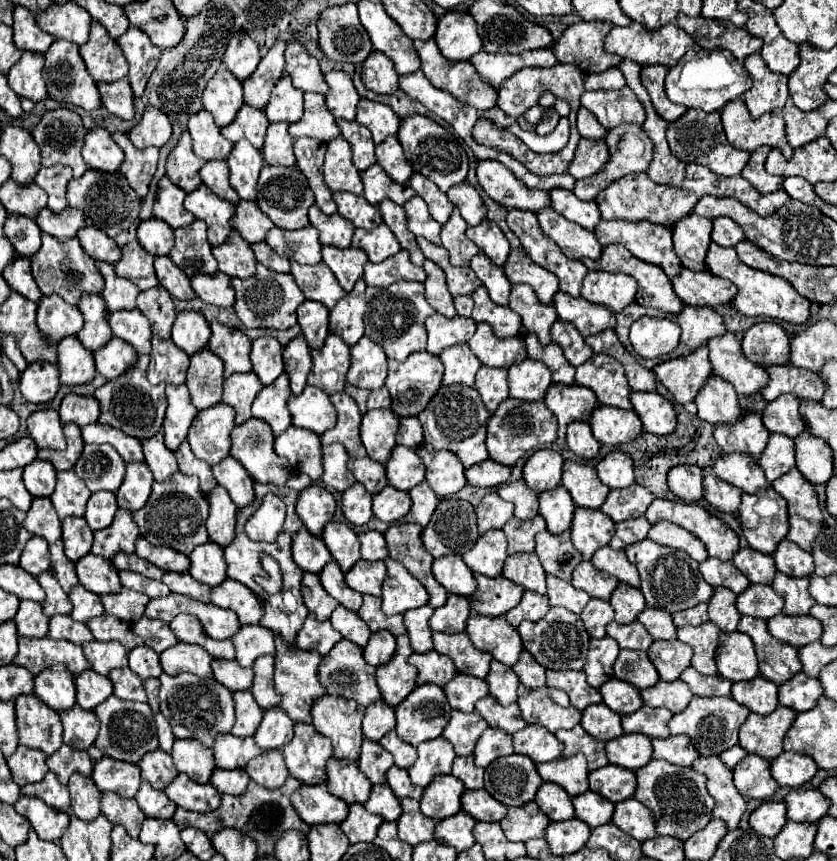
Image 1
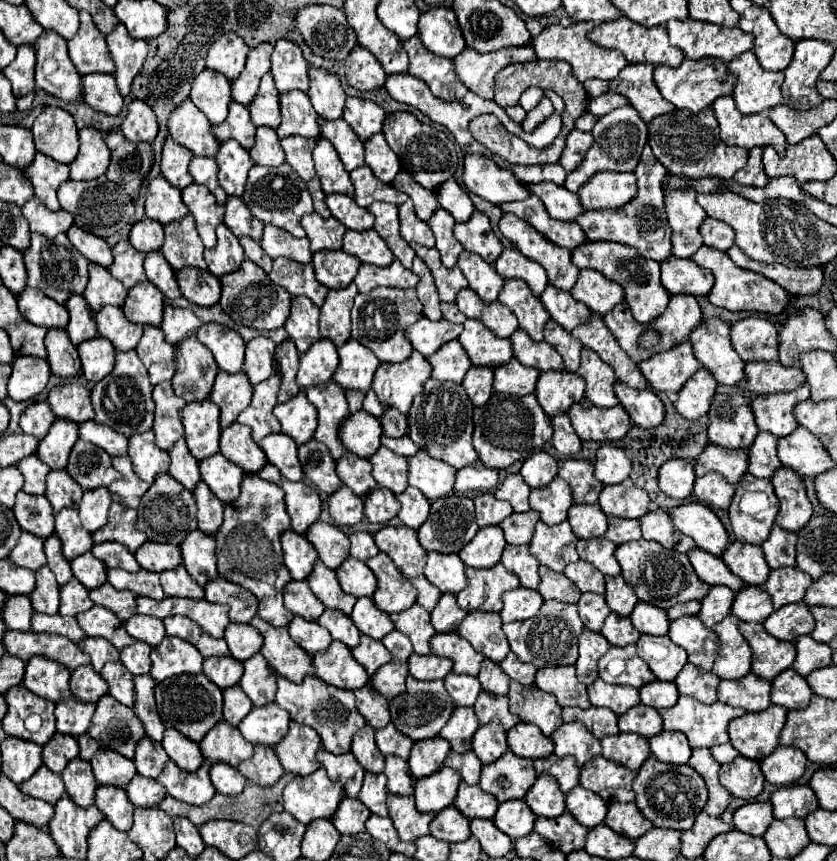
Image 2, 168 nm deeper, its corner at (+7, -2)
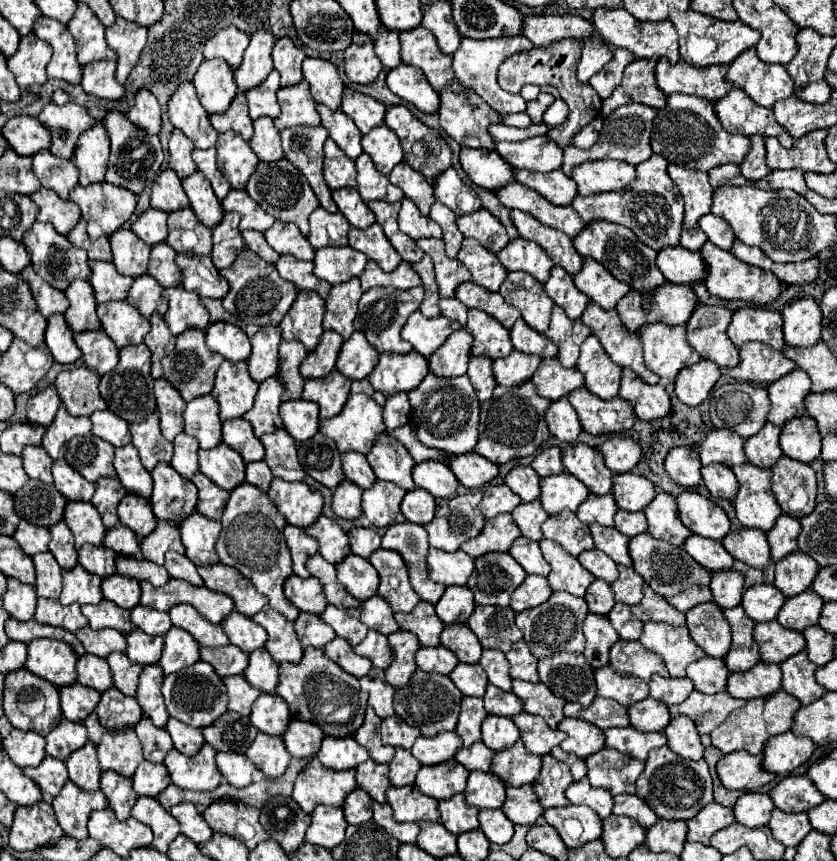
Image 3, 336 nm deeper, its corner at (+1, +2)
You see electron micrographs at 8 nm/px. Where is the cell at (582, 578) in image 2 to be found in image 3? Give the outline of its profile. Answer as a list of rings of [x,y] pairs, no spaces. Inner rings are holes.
[[[586,550],[586,552],[578,554],[578,562],[586,570],[590,570],[590,574],[594,574],[598,580],[604,580],[604,582],[612,584],[618,578],[616,564],[600,550]]]

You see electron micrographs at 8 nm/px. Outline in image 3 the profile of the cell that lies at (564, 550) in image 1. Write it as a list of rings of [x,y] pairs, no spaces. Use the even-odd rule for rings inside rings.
[[[560,512],[558,516],[550,516],[542,524],[542,534],[546,540],[558,542],[572,556],[594,548],[588,524],[582,524],[574,512]]]

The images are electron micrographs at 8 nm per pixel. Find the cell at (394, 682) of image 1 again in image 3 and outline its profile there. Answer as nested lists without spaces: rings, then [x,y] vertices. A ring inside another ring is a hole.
[[[398,630],[398,632],[390,634],[388,640],[390,640],[390,646],[394,652],[394,660],[384,670],[386,682],[392,684],[394,688],[402,688],[408,684],[410,676],[418,668],[414,662],[414,654],[420,648],[420,644],[418,644],[418,638],[406,630]]]

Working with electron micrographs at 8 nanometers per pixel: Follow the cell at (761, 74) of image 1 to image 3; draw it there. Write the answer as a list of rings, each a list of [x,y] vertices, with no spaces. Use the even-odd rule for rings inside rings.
[[[750,48],[746,52],[742,52],[742,56],[738,56],[738,60],[734,60],[730,64],[730,70],[728,70],[728,80],[738,86],[740,90],[744,90],[756,104],[760,106],[774,106],[778,100],[786,100],[792,96],[792,78],[790,74],[786,72],[786,68],[782,64],[766,64],[758,58],[756,50]]]

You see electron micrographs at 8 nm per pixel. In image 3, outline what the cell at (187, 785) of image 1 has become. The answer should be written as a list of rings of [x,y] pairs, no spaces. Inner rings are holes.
[[[210,744],[196,756],[184,756],[178,750],[170,750],[164,760],[172,782],[184,790],[214,790],[222,784],[222,774],[216,768],[216,750]]]

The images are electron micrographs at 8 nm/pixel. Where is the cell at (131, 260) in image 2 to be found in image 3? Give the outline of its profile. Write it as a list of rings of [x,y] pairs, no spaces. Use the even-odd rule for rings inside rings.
[[[120,228],[110,236],[112,242],[112,254],[114,254],[114,266],[120,274],[138,278],[146,274],[148,258],[150,258],[150,246],[144,244],[132,230]]]

